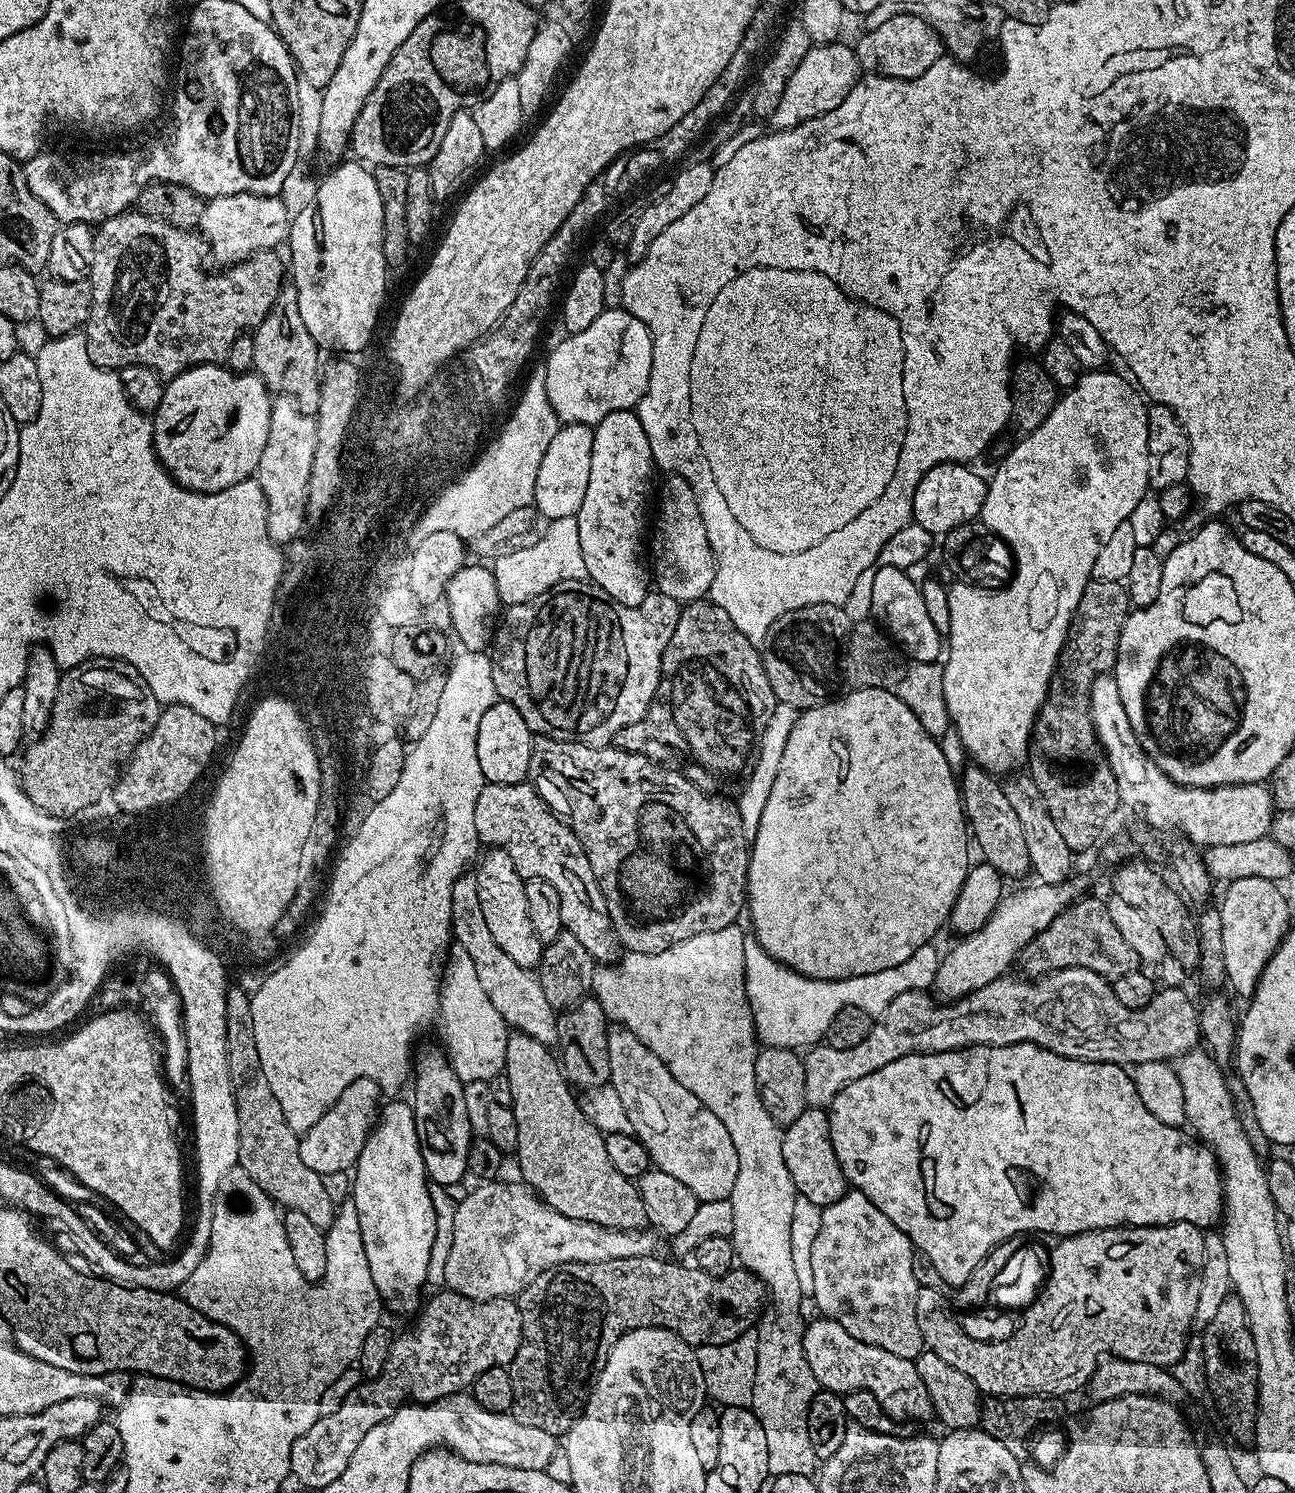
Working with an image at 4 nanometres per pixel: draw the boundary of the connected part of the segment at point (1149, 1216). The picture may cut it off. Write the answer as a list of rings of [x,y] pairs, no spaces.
[[[1037,1044],[974,1046],[949,1052],[906,1054],[882,1066],[880,1070],[866,1074],[866,1078],[850,1082],[846,1090],[832,1099],[827,1114],[834,1154],[838,1154],[838,1162],[849,1185],[870,1198],[870,1202],[874,1202],[874,1206],[878,1206],[878,1210],[882,1210],[882,1214],[886,1214],[886,1218],[890,1218],[890,1222],[894,1222],[894,1226],[898,1226],[898,1230],[910,1238],[915,1251],[930,1258],[930,1266],[934,1266],[937,1281],[941,1285],[949,1284],[952,1290],[960,1288],[962,1282],[974,1274],[974,1266],[978,1266],[978,1262],[982,1262],[990,1250],[1012,1236],[1049,1232],[1052,1238],[1063,1238],[1099,1228],[1150,1228],[1157,1224],[1178,1222],[1208,1230],[1215,1225],[1212,1224],[1215,1220],[1217,1223],[1221,1219],[1224,1210],[1224,1182],[1215,1154],[1208,1149],[1208,1145],[1197,1142],[1191,1135],[1183,1136],[1180,1128],[1171,1128],[1166,1126],[1166,1122],[1158,1122],[1158,1118],[1154,1118],[1154,1114],[1142,1106],[1142,1098],[1138,1098],[1138,1090],[1134,1090],[1134,1082],[1127,1067],[1066,1058]]]

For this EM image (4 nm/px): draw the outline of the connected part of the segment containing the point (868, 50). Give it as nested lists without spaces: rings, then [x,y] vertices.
[[[898,14],[894,18],[886,18],[882,26],[867,29],[863,34],[865,36],[855,41],[854,47],[861,69],[868,74],[913,80],[926,74],[926,70],[930,70],[930,66],[934,66],[934,62],[938,62],[946,52],[944,37],[921,16]]]

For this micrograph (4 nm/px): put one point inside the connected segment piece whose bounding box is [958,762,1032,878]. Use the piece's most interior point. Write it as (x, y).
(993, 823)

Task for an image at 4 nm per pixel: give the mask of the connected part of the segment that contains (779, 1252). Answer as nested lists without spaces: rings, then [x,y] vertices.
[[[734,923],[722,926],[722,930],[694,934],[694,938],[686,938],[654,954],[628,952],[621,955],[615,962],[597,967],[592,979],[591,995],[602,1006],[609,1021],[629,1028],[662,1060],[666,1070],[670,1070],[670,1074],[674,1074],[674,1078],[678,1078],[678,1082],[682,1082],[682,1086],[686,1086],[686,1090],[690,1090],[690,1094],[694,1094],[694,1098],[706,1106],[706,1110],[714,1110],[714,1114],[718,1114],[722,1126],[726,1126],[730,1139],[734,1141],[734,1150],[738,1150],[738,1179],[734,1181],[730,1197],[734,1210],[734,1230],[730,1239],[739,1267],[752,1272],[764,1283],[767,1300],[755,1329],[758,1366],[754,1374],[750,1407],[758,1422],[762,1422],[762,1430],[766,1430],[769,1473],[773,1477],[786,1474],[812,1476],[817,1471],[818,1461],[814,1446],[810,1446],[806,1414],[809,1402],[817,1394],[818,1385],[814,1370],[810,1370],[810,1362],[806,1362],[804,1353],[806,1319],[800,1313],[800,1303],[805,1303],[806,1297],[798,1286],[798,1274],[794,1270],[794,1258],[790,1251],[790,1221],[797,1194],[794,1182],[790,1182],[790,1170],[786,1170],[786,1161],[782,1158],[784,1133],[781,1125],[776,1124],[770,1114],[766,1114],[766,1106],[762,1106],[754,1078],[758,1041],[746,998],[742,958],[746,932],[740,927],[739,923]]]

